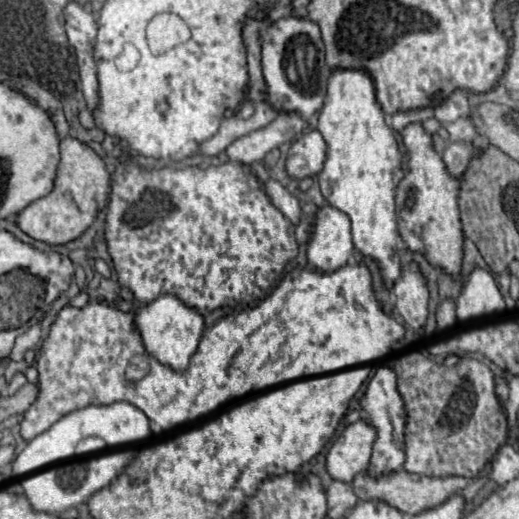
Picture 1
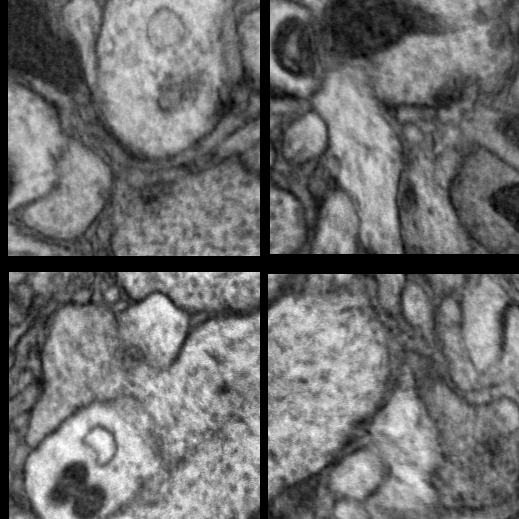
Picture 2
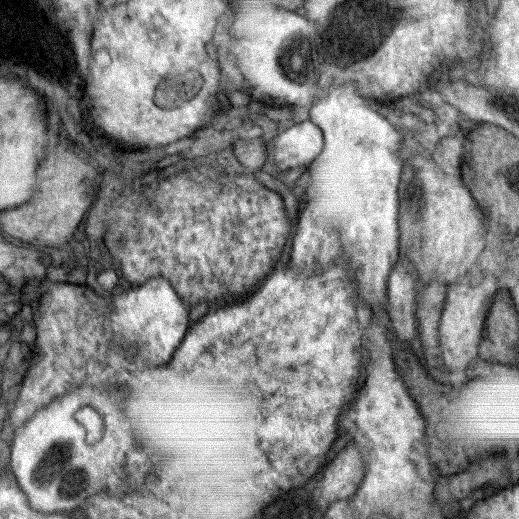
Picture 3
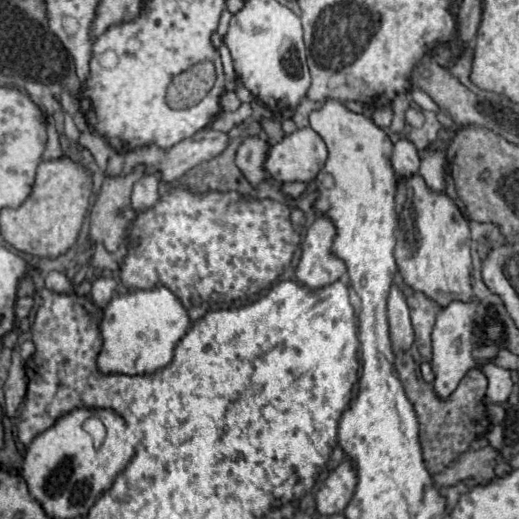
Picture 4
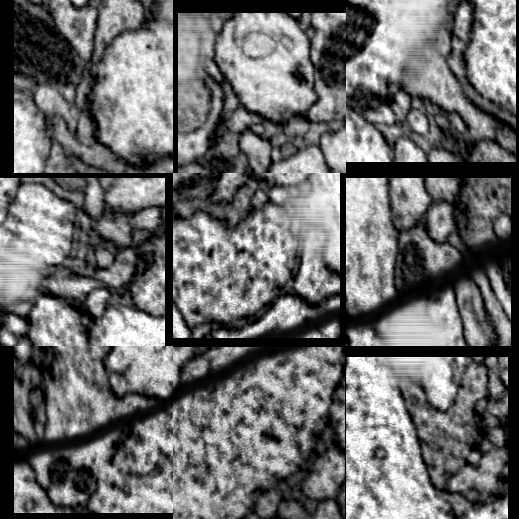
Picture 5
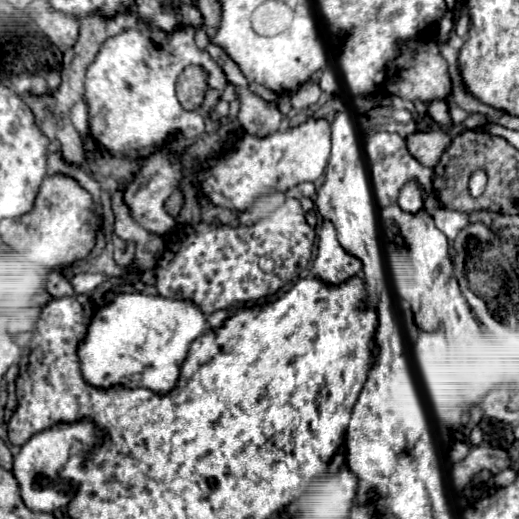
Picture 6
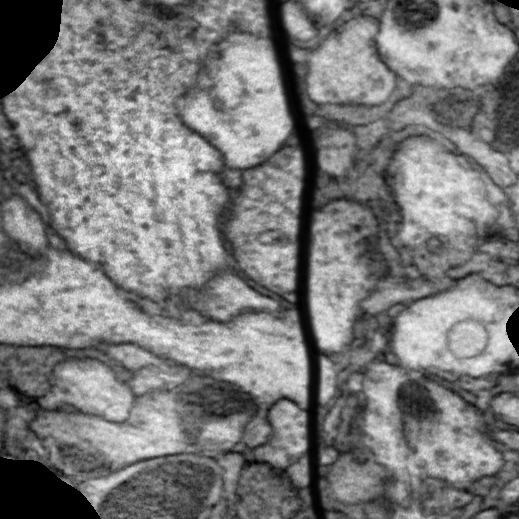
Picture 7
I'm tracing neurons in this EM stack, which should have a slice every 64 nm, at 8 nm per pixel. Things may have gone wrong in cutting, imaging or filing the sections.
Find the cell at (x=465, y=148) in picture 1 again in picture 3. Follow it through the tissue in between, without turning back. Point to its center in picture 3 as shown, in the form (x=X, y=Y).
(x=447, y=156)

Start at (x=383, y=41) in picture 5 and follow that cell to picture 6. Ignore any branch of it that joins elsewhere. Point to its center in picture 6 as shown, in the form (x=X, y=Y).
(x=340, y=18)

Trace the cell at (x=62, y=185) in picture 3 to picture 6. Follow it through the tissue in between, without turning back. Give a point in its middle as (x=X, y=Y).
(x=60, y=230)

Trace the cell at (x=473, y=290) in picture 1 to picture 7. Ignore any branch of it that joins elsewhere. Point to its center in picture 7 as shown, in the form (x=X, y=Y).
(x=89, y=386)

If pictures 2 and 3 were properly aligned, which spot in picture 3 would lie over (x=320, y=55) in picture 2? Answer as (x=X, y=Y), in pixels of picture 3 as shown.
(x=326, y=65)

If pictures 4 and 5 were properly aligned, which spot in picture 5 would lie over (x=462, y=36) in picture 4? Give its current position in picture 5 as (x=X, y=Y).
(x=463, y=33)

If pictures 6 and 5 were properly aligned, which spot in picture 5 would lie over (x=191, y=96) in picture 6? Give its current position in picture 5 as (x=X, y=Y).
(x=186, y=118)

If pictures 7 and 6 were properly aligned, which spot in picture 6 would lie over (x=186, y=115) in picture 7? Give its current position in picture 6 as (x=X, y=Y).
(x=167, y=389)

